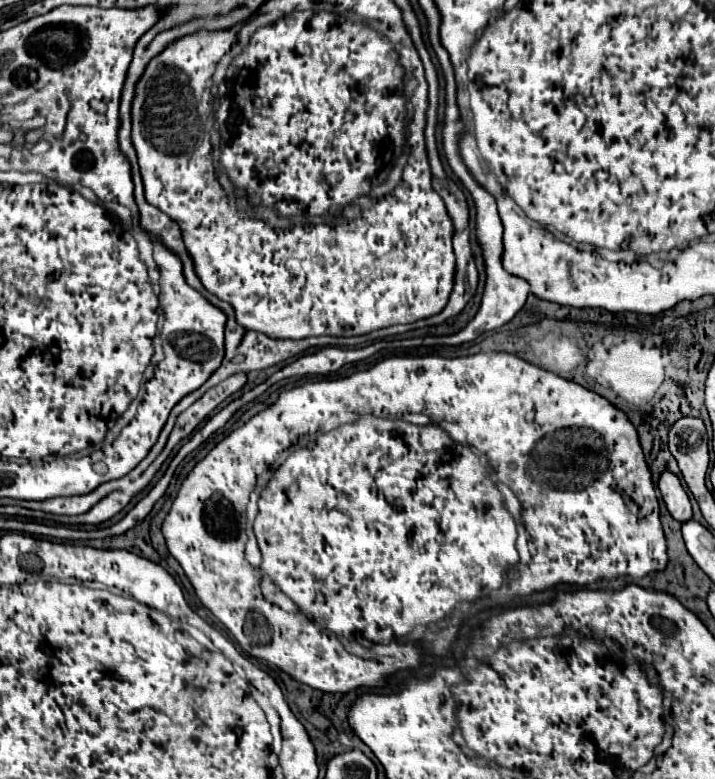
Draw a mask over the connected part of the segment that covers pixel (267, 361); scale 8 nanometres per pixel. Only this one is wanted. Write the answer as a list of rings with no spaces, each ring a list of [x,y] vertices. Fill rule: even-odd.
[[[234,327],[236,329],[236,339],[230,341],[230,361],[222,361],[220,367],[210,375],[210,381],[206,381],[200,389],[196,389],[194,393],[188,393],[176,407],[178,409],[188,409],[198,397],[202,397],[202,393],[206,393],[210,387],[218,385],[220,381],[224,381],[226,377],[230,375],[236,375],[236,373],[250,373],[250,371],[258,371],[258,369],[266,369],[266,367],[272,367],[276,363],[282,363],[282,361],[288,361],[296,355],[302,355],[304,351],[308,351],[310,347],[326,347],[326,345],[334,345],[334,347],[342,347],[344,339],[340,337],[308,337],[308,339],[302,339],[302,341],[290,341],[290,339],[270,339],[266,337],[264,333],[258,333],[258,331],[250,331],[250,329],[244,329],[244,327]]]

